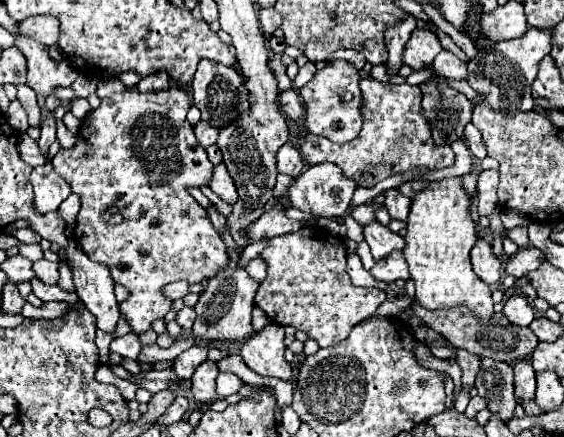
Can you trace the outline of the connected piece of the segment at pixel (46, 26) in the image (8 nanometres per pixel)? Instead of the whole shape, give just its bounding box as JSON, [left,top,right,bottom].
[19,16,59,48]

